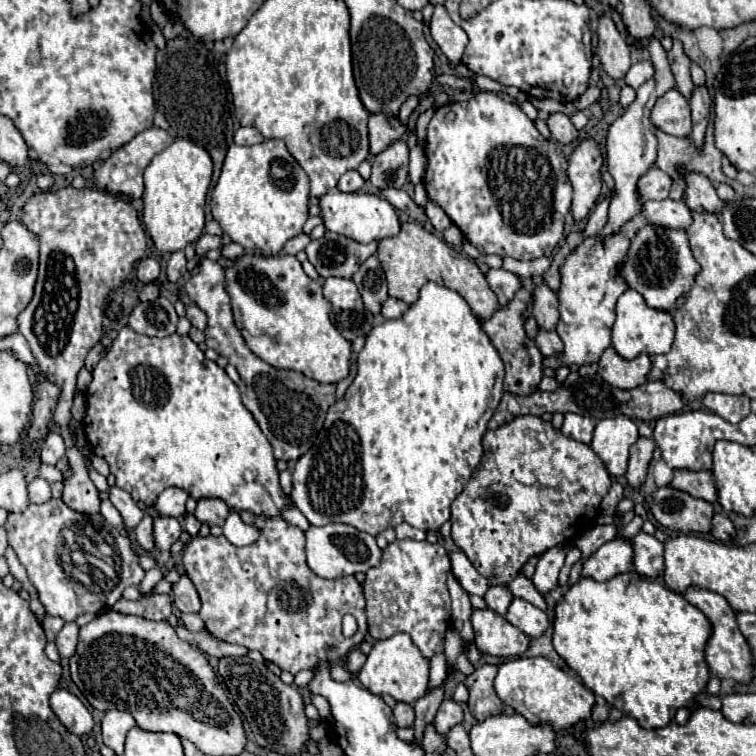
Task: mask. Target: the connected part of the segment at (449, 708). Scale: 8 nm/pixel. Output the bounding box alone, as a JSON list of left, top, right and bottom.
[433,699,463,735]

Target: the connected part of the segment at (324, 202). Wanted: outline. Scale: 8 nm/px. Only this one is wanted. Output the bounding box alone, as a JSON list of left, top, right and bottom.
[319,189,399,243]

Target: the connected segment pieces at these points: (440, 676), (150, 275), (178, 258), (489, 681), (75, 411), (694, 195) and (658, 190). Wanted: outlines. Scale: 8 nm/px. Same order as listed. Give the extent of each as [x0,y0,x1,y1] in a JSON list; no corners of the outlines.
[[429,653,447,687],[137,257,159,283],[167,251,187,281],[465,665,503,721],[71,393,85,423],[685,173,725,215],[639,167,673,199]]

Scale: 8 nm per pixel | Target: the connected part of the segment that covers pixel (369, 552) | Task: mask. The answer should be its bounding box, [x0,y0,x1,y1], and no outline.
[305,523,381,579]

